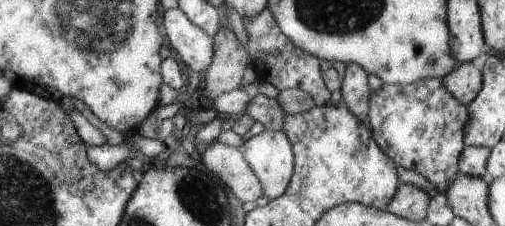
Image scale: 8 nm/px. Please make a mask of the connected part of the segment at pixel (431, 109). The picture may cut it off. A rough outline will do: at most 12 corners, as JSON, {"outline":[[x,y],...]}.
{"outline":[[438,78],[371,91],[395,164],[446,193],[471,118]]}

